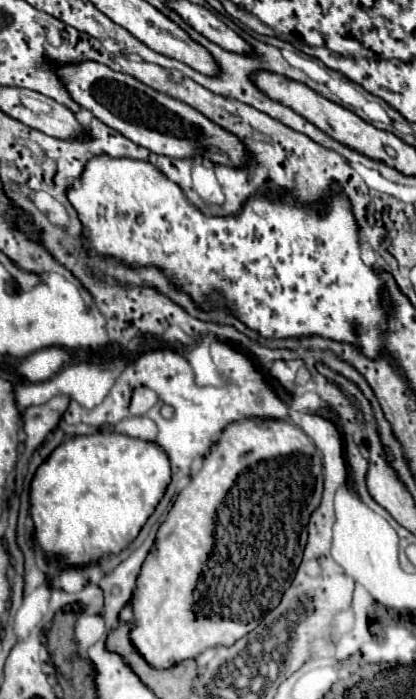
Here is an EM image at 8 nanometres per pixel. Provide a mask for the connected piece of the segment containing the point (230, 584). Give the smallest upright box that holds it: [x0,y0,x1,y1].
[131,419,323,669]

